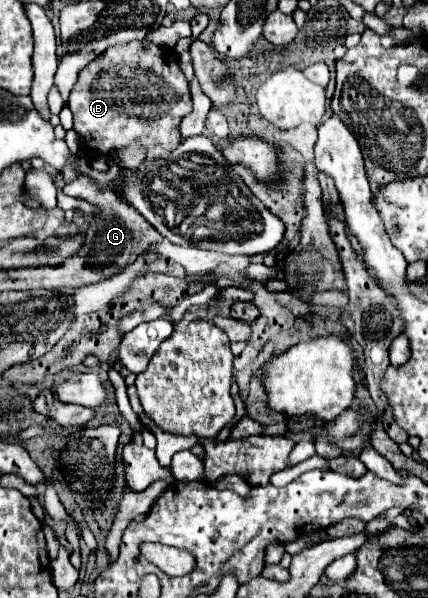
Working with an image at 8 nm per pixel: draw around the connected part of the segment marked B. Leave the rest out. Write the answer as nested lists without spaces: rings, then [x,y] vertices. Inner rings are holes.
[[[149,40],[111,46],[107,52],[103,52],[103,56],[97,56],[91,64],[87,64],[87,68],[83,68],[83,72],[79,72],[79,80],[69,94],[67,106],[75,118],[73,130],[83,138],[85,144],[93,146],[97,154],[111,154],[113,150],[121,150],[131,140],[143,142],[147,148],[147,160],[155,160],[163,152],[173,152],[181,144],[179,122],[191,112],[189,84],[177,60],[179,58],[173,50],[155,46]],[[157,96],[161,96],[159,102],[155,102]]]

